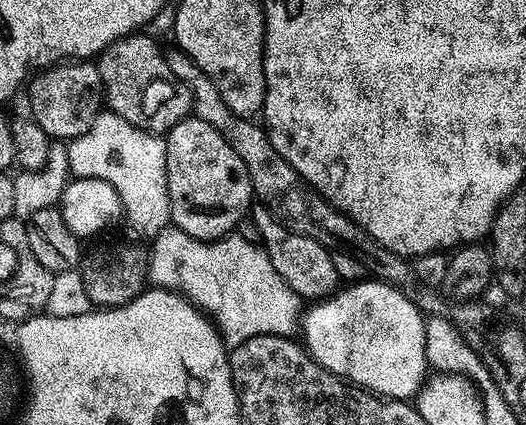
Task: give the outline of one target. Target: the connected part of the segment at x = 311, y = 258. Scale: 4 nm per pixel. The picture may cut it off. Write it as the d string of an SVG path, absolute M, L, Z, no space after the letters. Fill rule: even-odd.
M254 205L251 217L259 230L260 245L265 251L265 255L271 260L275 272L279 272L279 276L283 276L285 283L297 293L298 298L319 300L338 289L339 279L328 246L319 244L307 236L290 234L288 228L278 222L266 206Z

